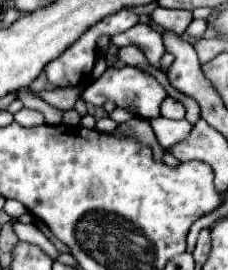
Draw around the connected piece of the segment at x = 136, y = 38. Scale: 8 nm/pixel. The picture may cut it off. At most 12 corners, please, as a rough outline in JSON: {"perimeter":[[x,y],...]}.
{"perimeter":[[138,23],[112,37],[120,47],[136,45],[148,63],[158,67],[164,53],[162,37],[150,25]]}

